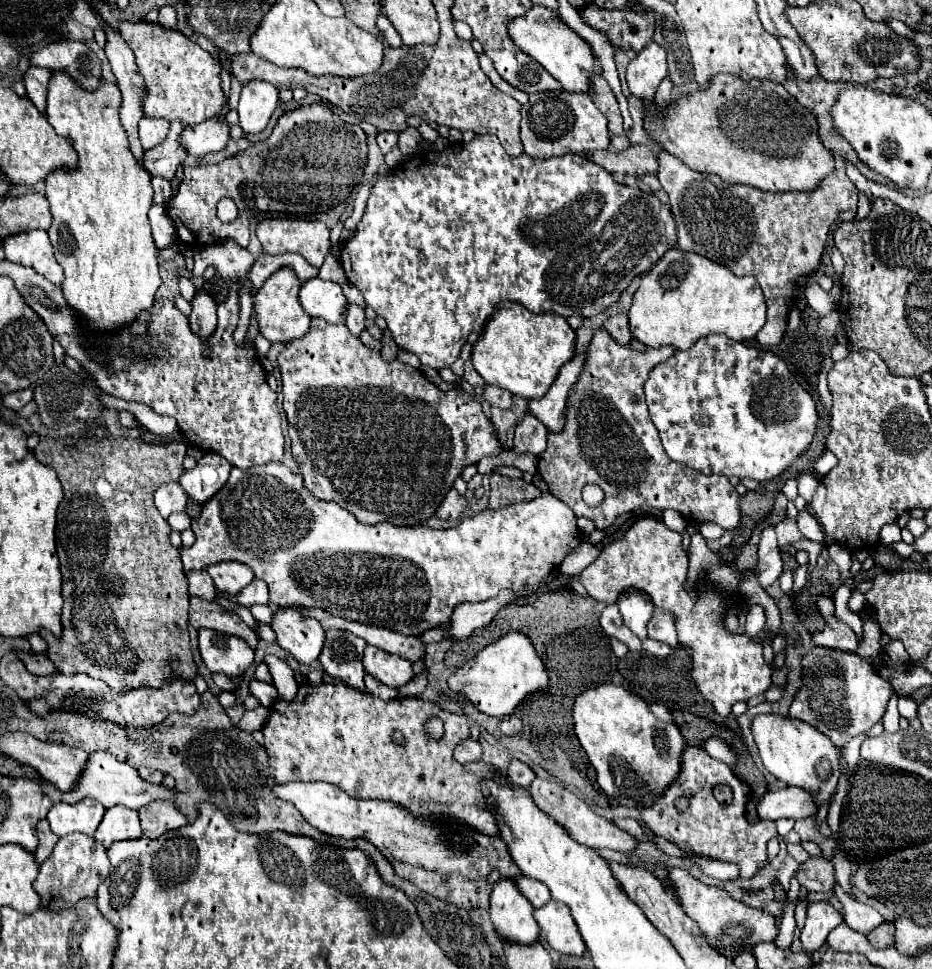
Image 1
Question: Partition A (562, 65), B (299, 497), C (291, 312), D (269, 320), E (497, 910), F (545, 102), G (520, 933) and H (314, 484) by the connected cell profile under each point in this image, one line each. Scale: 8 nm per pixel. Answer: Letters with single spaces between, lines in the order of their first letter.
A
B
C D
E G
F
H

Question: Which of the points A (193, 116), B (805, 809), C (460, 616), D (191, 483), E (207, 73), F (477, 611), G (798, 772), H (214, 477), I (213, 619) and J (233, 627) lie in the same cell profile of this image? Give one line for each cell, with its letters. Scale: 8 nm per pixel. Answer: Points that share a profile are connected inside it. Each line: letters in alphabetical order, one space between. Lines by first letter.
A E
B
C F
D H
G
I J

